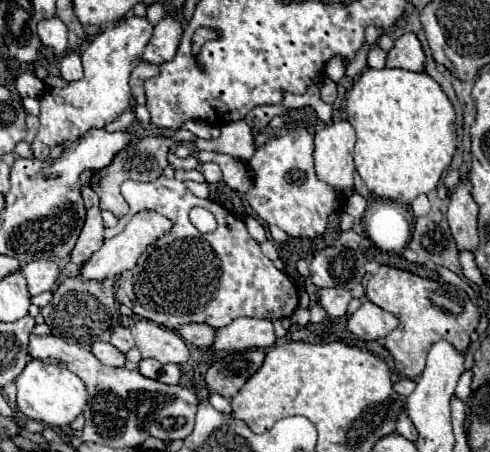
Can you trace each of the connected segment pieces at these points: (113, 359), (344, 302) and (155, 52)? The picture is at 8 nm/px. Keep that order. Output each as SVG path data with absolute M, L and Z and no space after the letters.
M97 341L93 343L93 355L105 363L105 365L111 365L111 367L123 367L125 365L125 353L121 353L119 349L115 349L111 343L103 343L103 341Z
M321 289L321 297L319 297L323 309L331 317L343 317L351 299L353 295L347 289Z
M169 15L163 17L155 25L153 37L142 53L143 61L153 63L153 65L163 65L163 63L171 61L177 53L177 45L179 45L181 35L183 35L181 23L175 17L169 17Z

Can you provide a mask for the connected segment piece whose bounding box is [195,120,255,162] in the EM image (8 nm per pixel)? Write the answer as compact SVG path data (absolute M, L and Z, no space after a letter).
M244 120L227 123L221 127L221 135L217 139L205 141L197 139L195 145L205 151L219 151L233 155L235 159L249 161L255 152L254 136L252 129Z

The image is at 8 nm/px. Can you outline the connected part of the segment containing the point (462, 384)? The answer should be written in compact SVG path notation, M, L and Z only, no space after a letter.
M465 371L463 375L461 375L461 379L459 379L459 383L457 383L457 399L461 399L461 401L467 401L469 399L469 395L471 395L471 389L469 389L469 385L471 385L471 379L473 379L473 373L471 371Z

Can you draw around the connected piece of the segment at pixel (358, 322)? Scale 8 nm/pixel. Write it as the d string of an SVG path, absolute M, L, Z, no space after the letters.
M365 301L349 319L347 319L347 329L351 331L353 337L363 339L363 341L377 341L389 335L395 327L399 325L399 319L377 307L371 301Z

